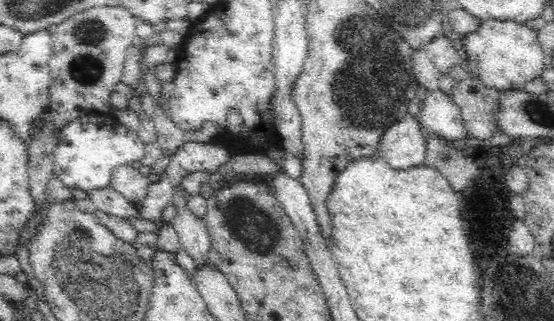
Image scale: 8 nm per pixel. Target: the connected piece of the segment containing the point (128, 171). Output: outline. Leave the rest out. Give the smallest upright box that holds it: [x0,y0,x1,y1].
[109,166,151,204]

